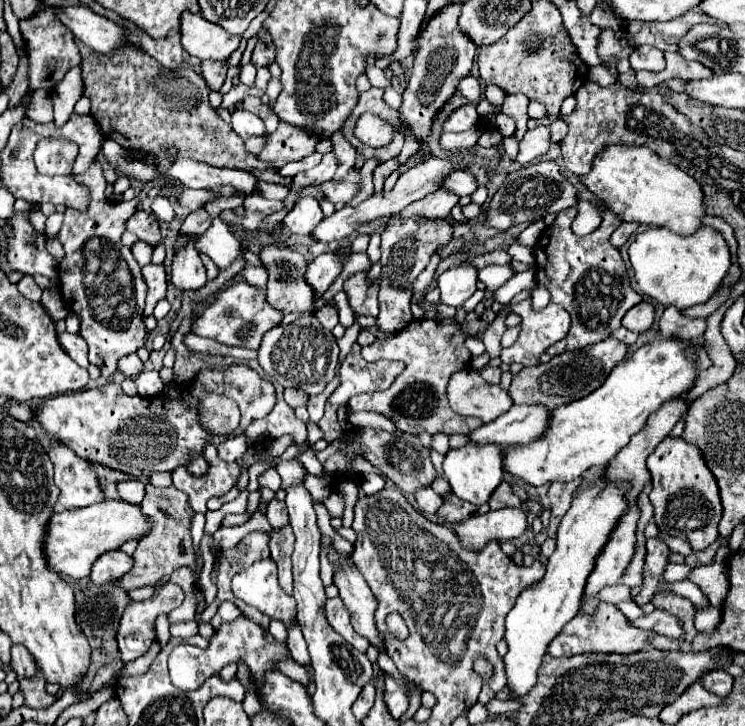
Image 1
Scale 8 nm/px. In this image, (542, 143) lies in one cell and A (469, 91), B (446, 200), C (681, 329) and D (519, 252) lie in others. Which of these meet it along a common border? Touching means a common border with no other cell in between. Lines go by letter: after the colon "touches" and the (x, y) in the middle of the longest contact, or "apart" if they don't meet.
A: apart
B: apart
C: apart
D: apart

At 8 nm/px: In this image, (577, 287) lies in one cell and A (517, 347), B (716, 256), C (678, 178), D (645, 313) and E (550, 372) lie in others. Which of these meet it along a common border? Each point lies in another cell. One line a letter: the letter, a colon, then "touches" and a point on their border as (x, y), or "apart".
A: touches (569, 322)
B: touches (637, 289)
C: touches (611, 209)
D: touches (630, 309)
E: touches (581, 345)

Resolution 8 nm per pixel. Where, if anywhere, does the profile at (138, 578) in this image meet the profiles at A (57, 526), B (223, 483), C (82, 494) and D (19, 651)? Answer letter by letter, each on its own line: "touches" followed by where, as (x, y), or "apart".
A: touches (148, 517)
B: touches (188, 496)
C: apart
D: apart

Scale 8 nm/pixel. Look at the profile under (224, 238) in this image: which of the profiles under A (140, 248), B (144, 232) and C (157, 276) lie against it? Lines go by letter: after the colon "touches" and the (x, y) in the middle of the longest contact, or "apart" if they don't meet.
A: apart
B: apart
C: apart

